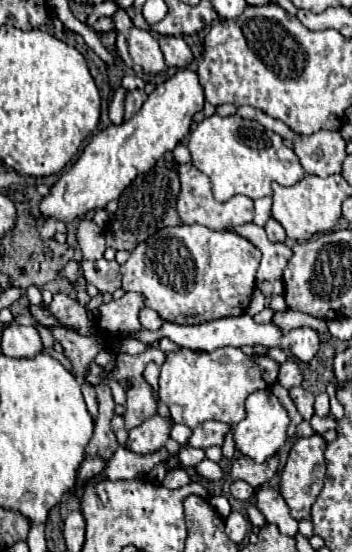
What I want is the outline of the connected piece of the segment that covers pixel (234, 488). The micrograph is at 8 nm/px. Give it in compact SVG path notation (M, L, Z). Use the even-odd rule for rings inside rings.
M236 480L236 482L232 482L230 492L232 492L232 496L238 498L238 500L250 500L252 494L254 494L254 488L252 488L248 482L244 482L244 480Z

